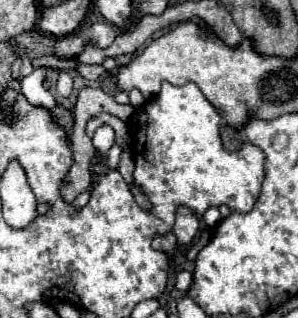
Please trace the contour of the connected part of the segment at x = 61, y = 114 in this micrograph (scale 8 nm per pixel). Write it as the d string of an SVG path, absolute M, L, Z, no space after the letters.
M56 105L54 109L50 109L50 113L54 115L56 123L58 123L58 125L62 125L62 127L66 129L66 133L68 133L68 135L72 135L72 125L74 125L74 119L70 117L70 111L68 111L68 109L64 109L62 105Z

